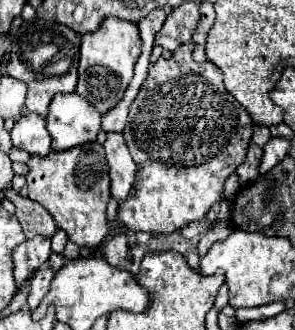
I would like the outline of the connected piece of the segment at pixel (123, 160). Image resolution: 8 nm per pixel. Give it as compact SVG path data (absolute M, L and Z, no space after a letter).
M108 133L104 141L104 151L110 167L112 197L116 197L118 201L124 201L136 179L136 163L132 161L132 155L124 143L124 135Z

